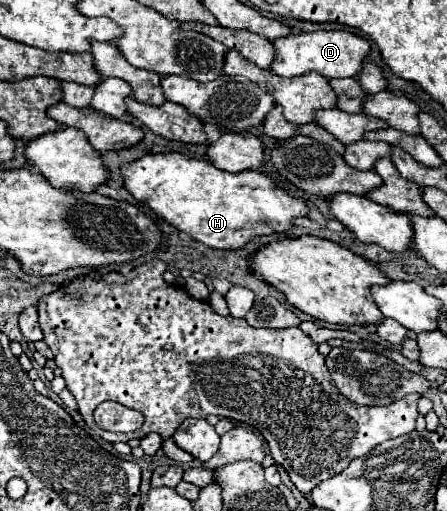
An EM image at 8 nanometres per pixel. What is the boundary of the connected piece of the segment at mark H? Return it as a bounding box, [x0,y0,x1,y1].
[120,152,308,248]

